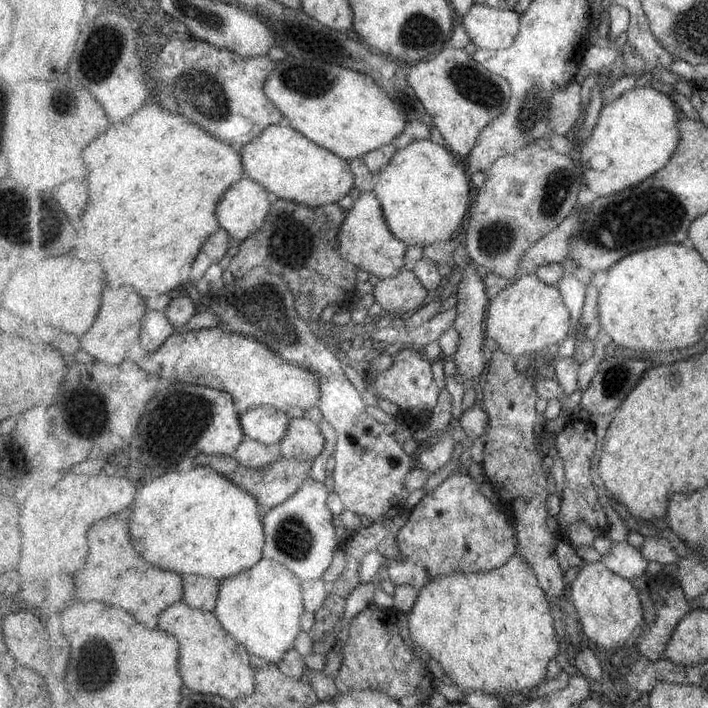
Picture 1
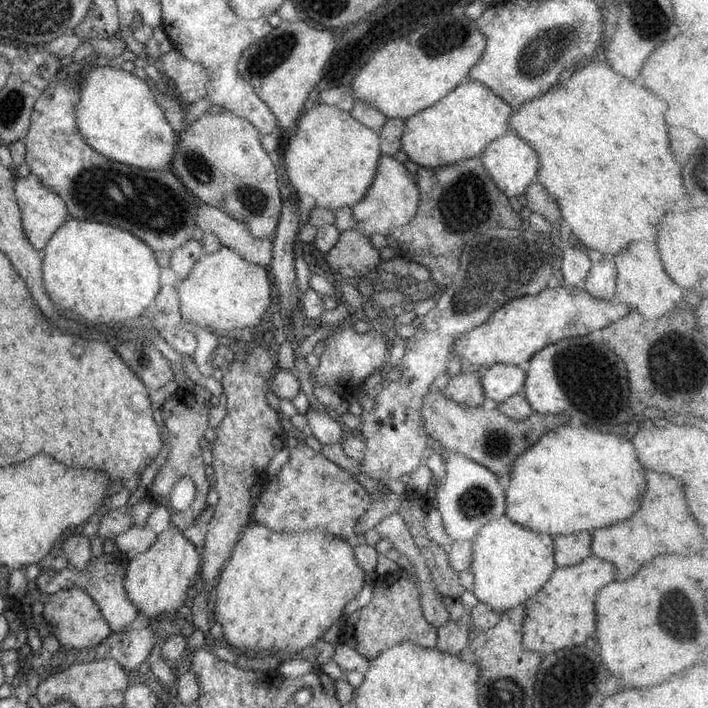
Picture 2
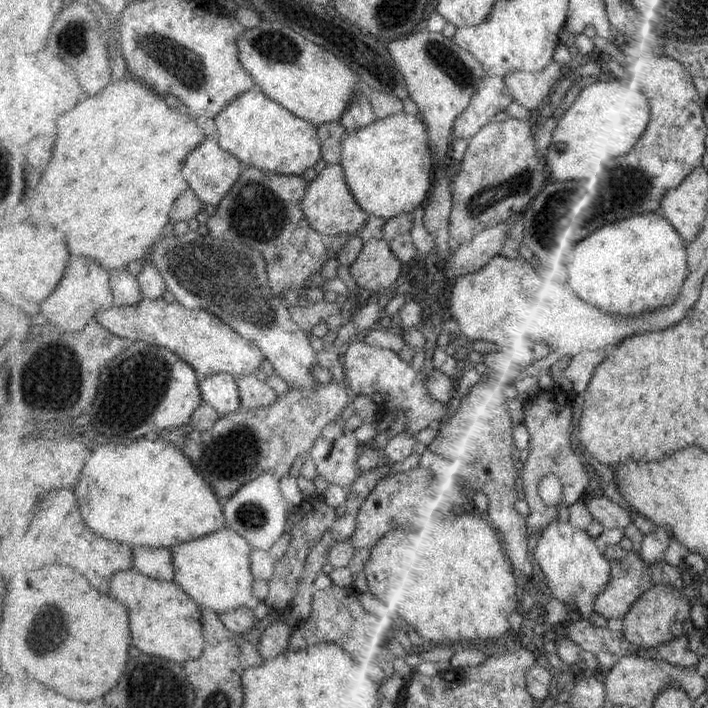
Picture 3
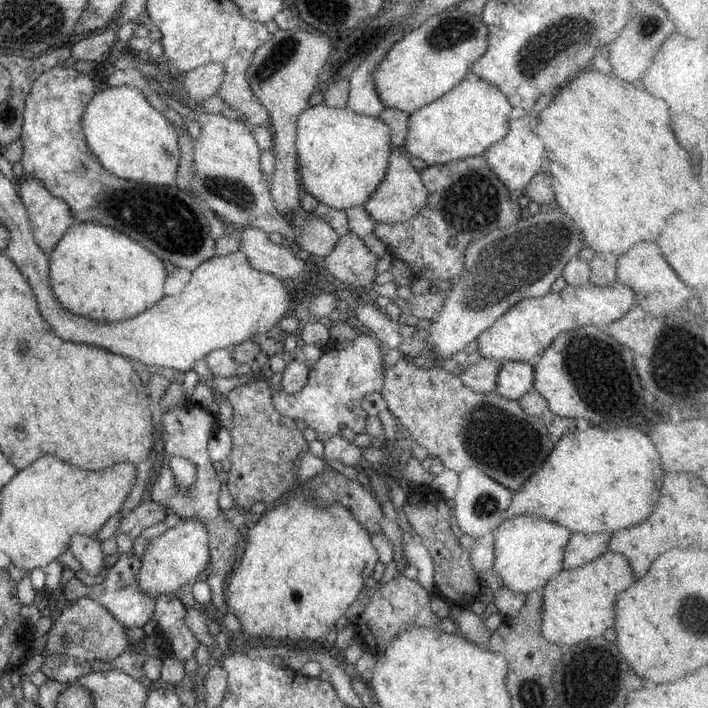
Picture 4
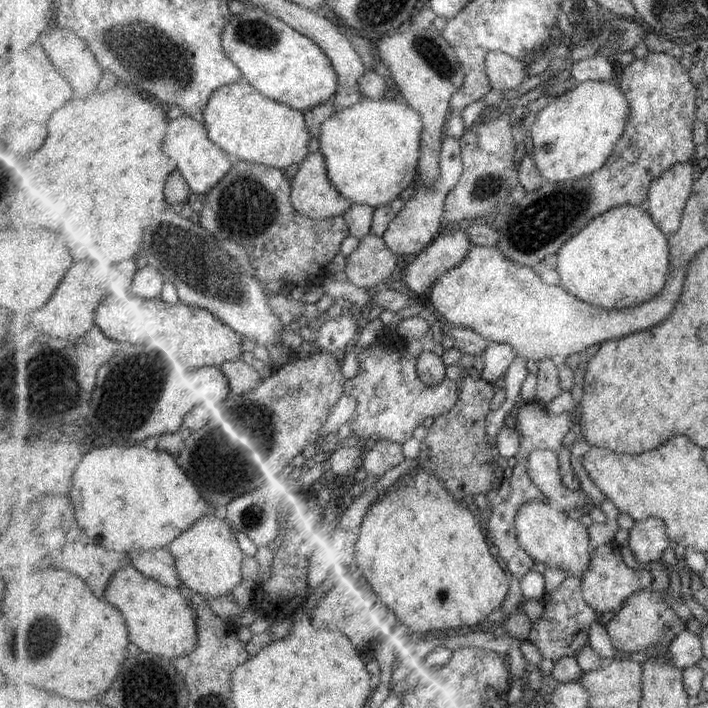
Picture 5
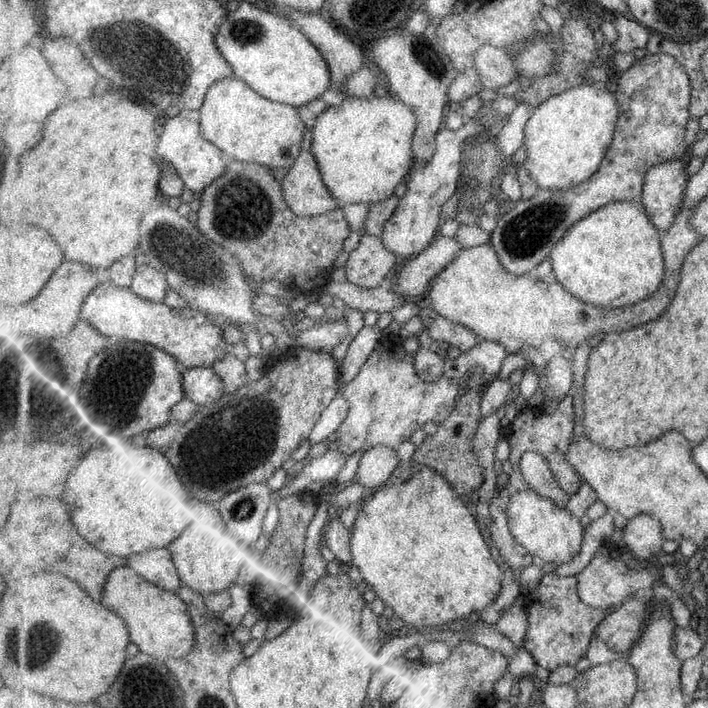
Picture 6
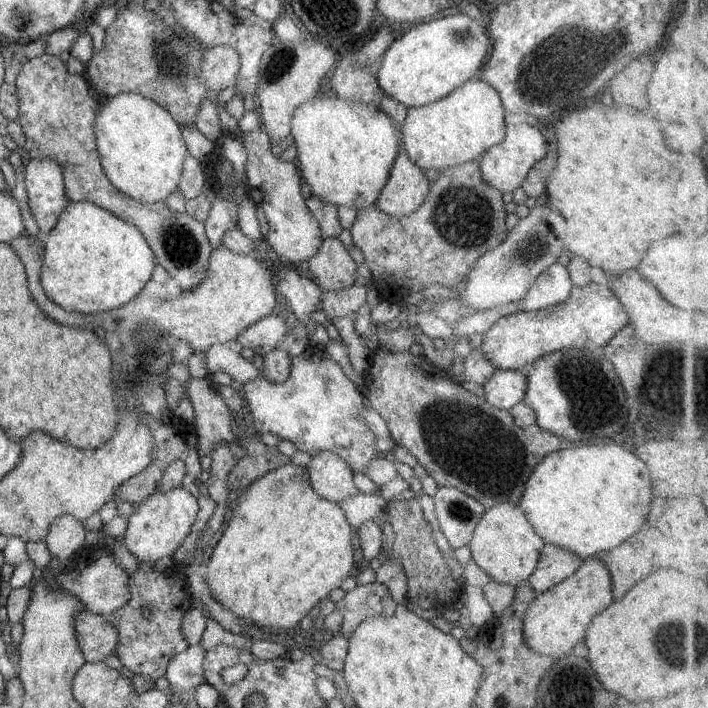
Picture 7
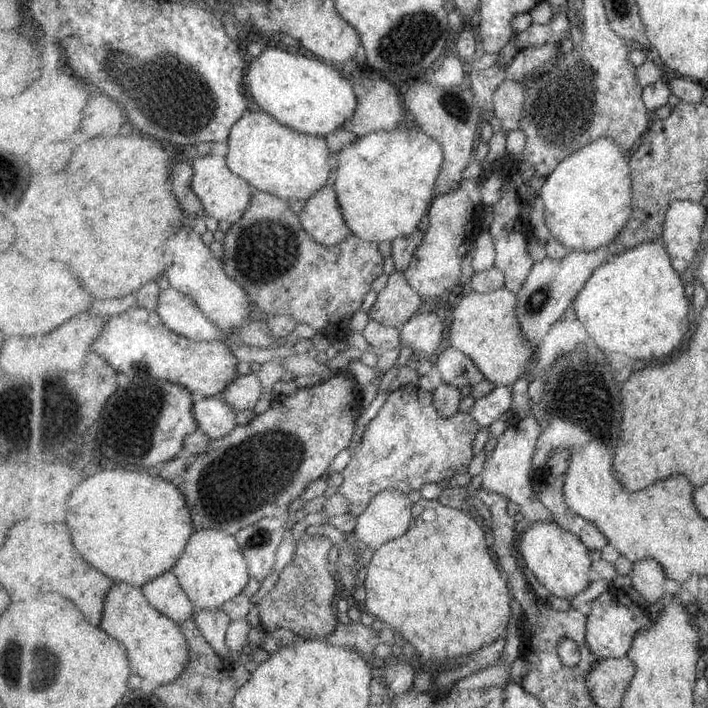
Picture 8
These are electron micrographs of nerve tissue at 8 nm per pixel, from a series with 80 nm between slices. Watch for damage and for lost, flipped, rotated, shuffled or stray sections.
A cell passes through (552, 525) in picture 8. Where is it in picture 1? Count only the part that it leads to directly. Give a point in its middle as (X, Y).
(610, 610)

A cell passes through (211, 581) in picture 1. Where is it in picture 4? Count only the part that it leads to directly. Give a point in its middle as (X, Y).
(580, 549)

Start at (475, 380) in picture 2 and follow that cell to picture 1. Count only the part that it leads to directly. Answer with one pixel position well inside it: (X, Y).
(306, 440)

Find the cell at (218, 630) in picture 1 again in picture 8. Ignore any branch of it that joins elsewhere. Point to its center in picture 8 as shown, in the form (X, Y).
(158, 651)

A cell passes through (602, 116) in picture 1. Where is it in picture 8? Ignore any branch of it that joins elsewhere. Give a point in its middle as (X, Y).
(589, 199)

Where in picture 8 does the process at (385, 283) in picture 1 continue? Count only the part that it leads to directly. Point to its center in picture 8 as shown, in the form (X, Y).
(397, 304)

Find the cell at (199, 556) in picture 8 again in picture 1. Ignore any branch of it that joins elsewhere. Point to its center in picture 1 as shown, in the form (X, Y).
(264, 608)

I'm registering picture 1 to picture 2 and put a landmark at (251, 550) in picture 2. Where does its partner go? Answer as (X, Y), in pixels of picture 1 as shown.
(515, 580)

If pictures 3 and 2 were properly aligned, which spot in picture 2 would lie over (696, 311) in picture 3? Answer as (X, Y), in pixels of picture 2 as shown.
(37, 314)

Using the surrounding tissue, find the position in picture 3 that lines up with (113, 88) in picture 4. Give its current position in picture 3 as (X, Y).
(605, 87)

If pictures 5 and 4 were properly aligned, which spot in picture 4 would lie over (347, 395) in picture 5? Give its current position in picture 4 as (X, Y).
(382, 396)

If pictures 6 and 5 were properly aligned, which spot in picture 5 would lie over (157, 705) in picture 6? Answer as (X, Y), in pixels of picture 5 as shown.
(155, 705)

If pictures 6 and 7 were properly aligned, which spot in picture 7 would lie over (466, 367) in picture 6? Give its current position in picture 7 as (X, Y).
(236, 371)

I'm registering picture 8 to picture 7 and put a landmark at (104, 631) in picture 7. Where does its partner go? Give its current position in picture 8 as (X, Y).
(611, 675)

